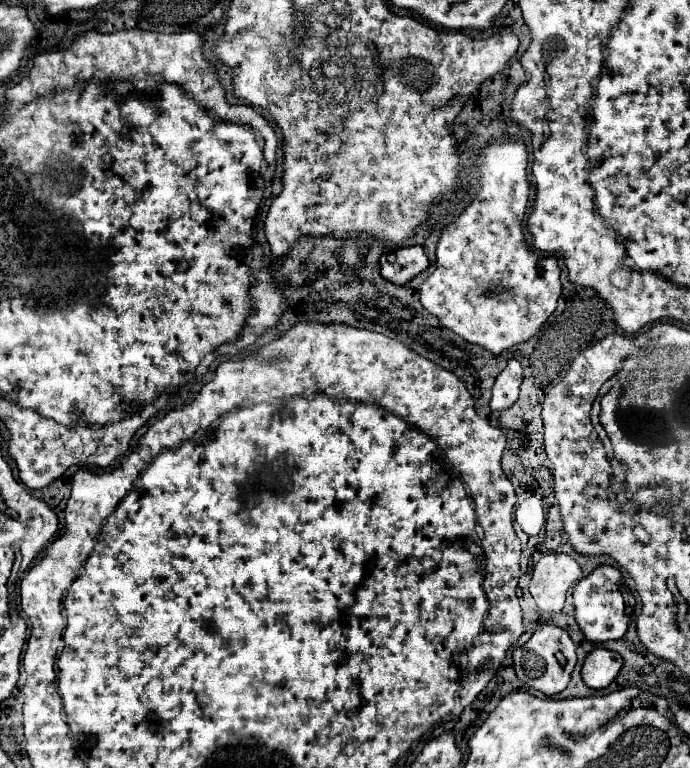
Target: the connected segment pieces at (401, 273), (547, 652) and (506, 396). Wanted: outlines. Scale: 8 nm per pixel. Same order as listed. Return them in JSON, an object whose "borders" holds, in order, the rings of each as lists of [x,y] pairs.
{"borders":[[[[407,246],[381,254],[379,266],[385,280],[393,284],[407,284],[415,274],[423,272],[429,266],[429,260],[423,246]]],[[[541,624],[533,632],[529,642],[521,648],[515,648],[515,652],[513,652],[513,668],[515,668],[517,676],[525,684],[529,684],[535,690],[543,692],[545,696],[553,696],[569,684],[575,662],[577,662],[577,656],[575,656],[573,640],[569,638],[567,630],[563,630],[555,624]]],[[[509,360],[507,368],[495,380],[489,408],[491,410],[507,410],[509,406],[513,406],[519,396],[521,380],[523,380],[521,364],[517,360]]]]}

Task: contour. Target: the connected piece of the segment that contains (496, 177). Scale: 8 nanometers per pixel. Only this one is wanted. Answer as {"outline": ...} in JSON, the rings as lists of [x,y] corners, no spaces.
{"outline":[[[491,140],[479,152],[479,192],[473,202],[443,228],[437,244],[437,268],[421,284],[421,304],[427,312],[439,318],[439,322],[465,338],[471,344],[479,344],[491,354],[527,342],[533,338],[545,320],[555,312],[561,296],[561,268],[555,256],[539,256],[533,252],[523,236],[523,218],[527,212],[529,180],[527,180],[527,150],[521,140]]]}

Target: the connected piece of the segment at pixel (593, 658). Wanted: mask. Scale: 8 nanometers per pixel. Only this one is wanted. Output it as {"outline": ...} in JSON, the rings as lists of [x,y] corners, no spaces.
{"outline":[[[595,648],[585,656],[581,676],[589,688],[599,690],[599,688],[607,688],[613,682],[621,666],[623,666],[623,660],[617,652]]]}

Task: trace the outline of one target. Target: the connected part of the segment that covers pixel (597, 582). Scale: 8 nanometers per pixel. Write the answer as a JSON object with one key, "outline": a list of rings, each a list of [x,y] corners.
{"outline":[[[599,566],[589,576],[581,578],[573,590],[575,602],[575,620],[581,626],[583,634],[591,642],[619,640],[629,628],[629,606],[621,588],[621,572],[613,566]]]}

